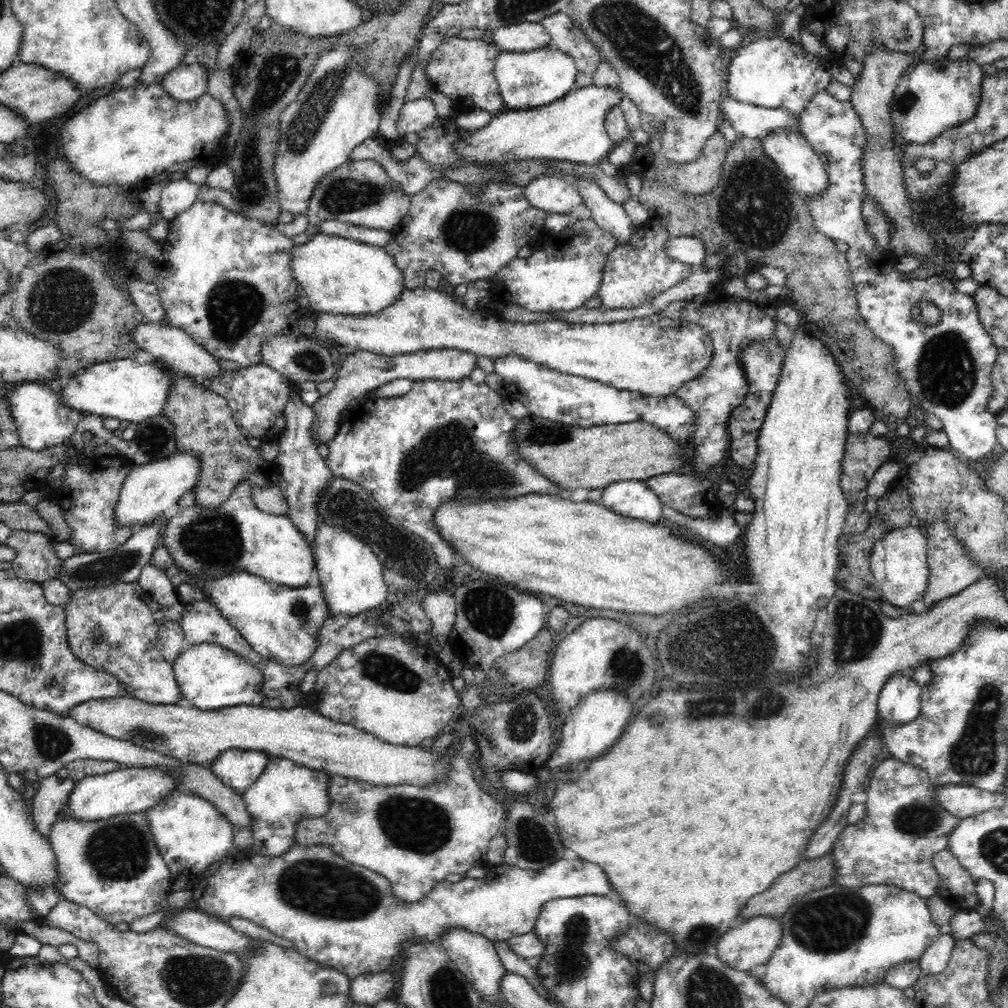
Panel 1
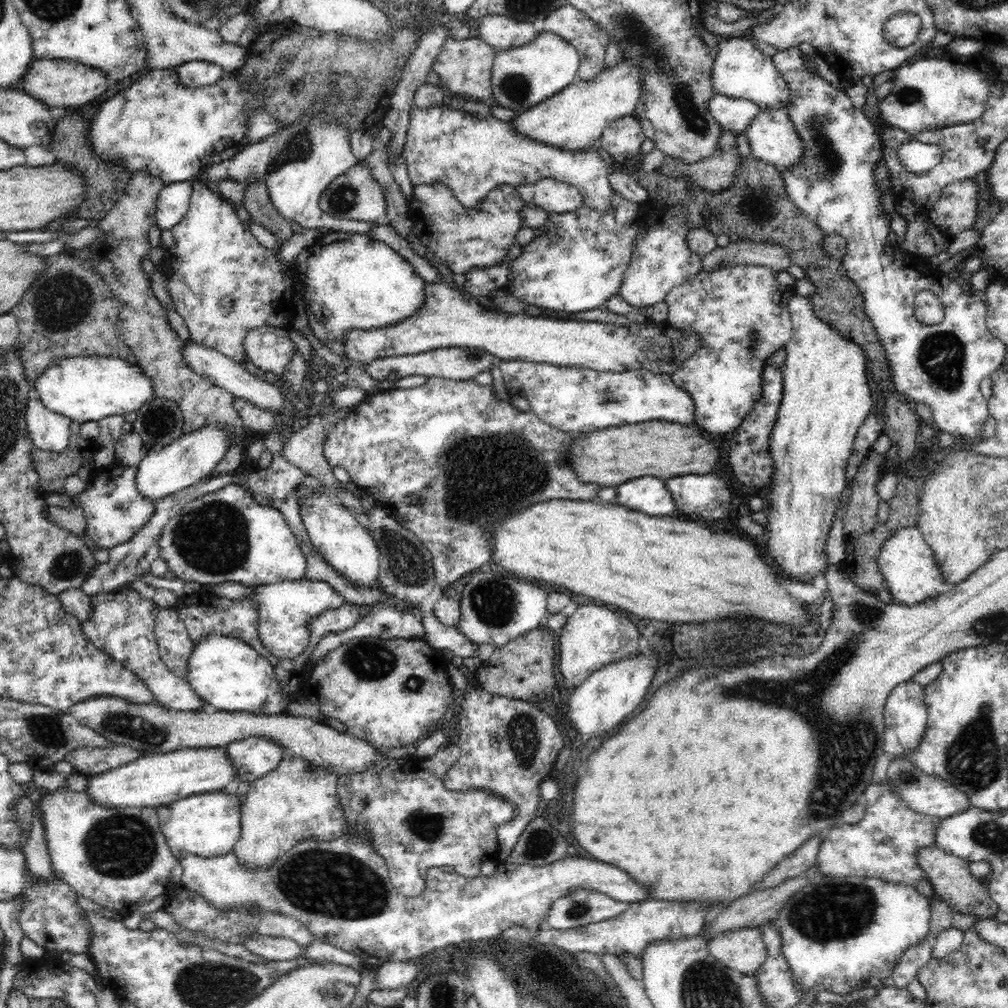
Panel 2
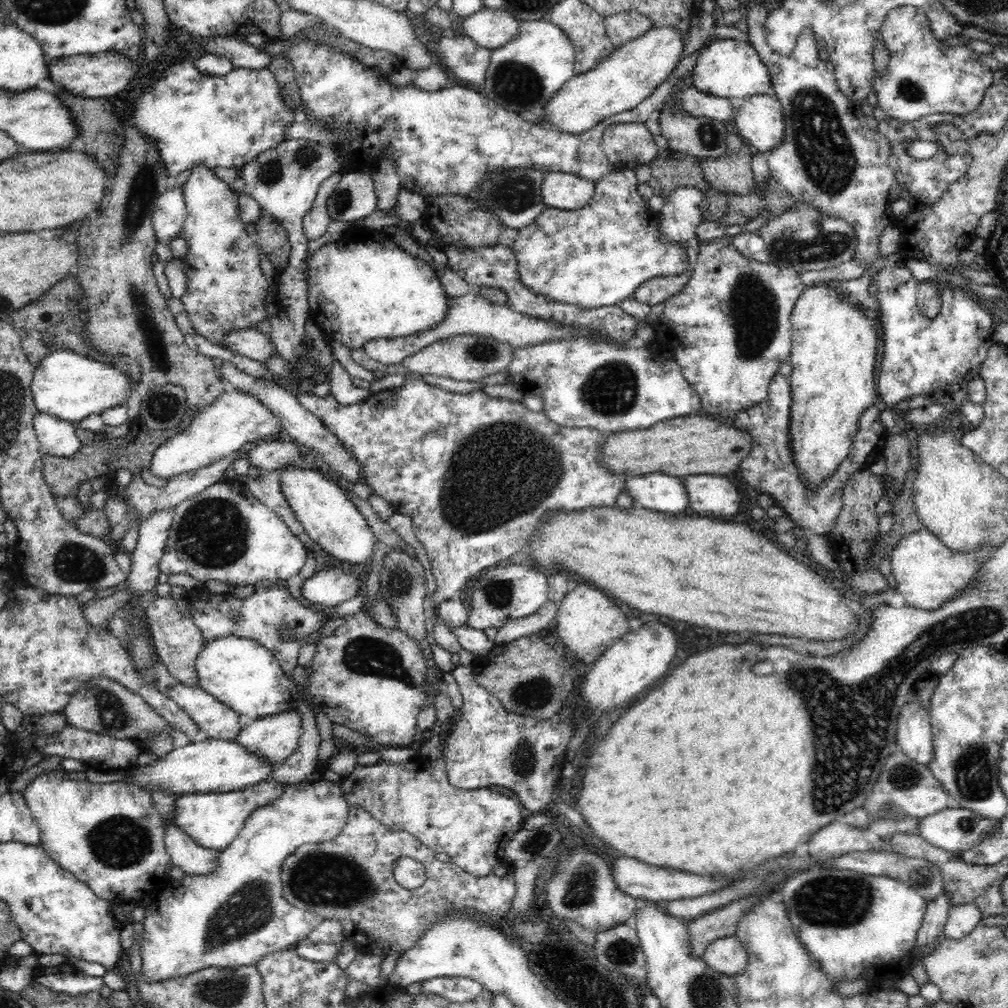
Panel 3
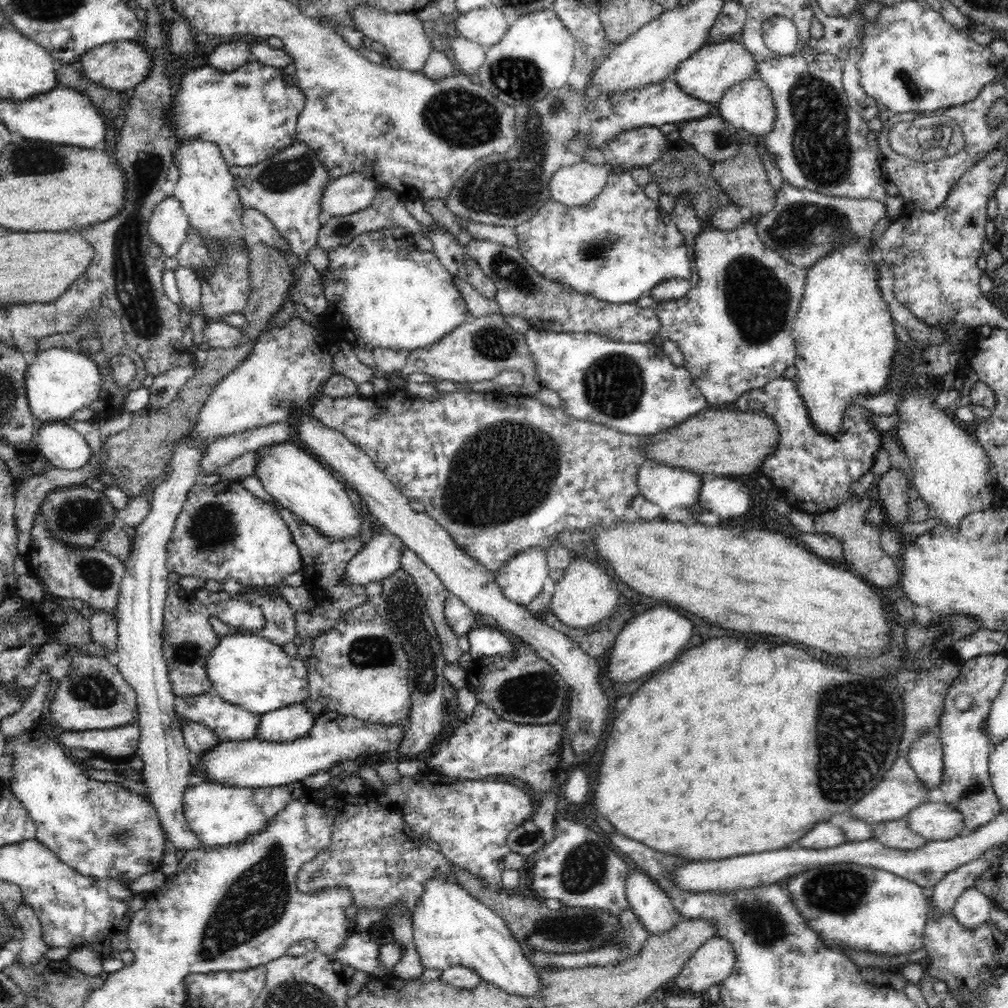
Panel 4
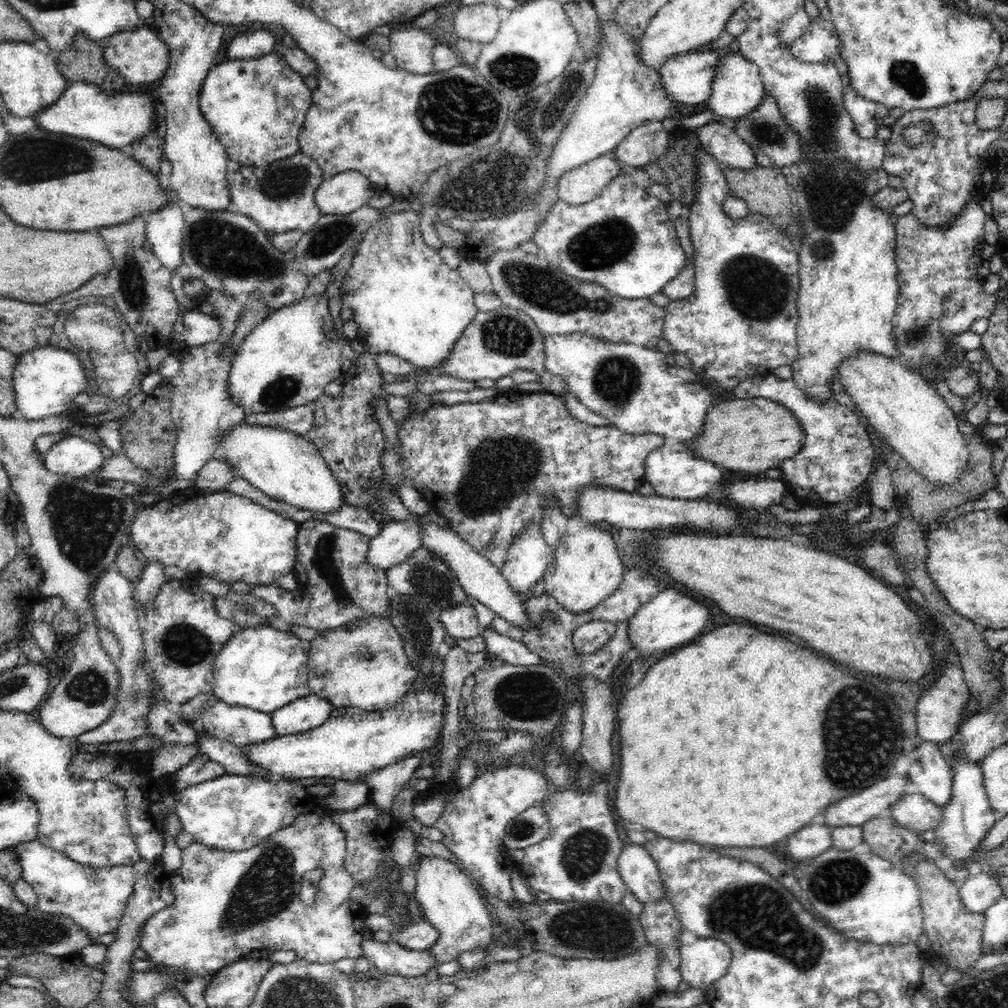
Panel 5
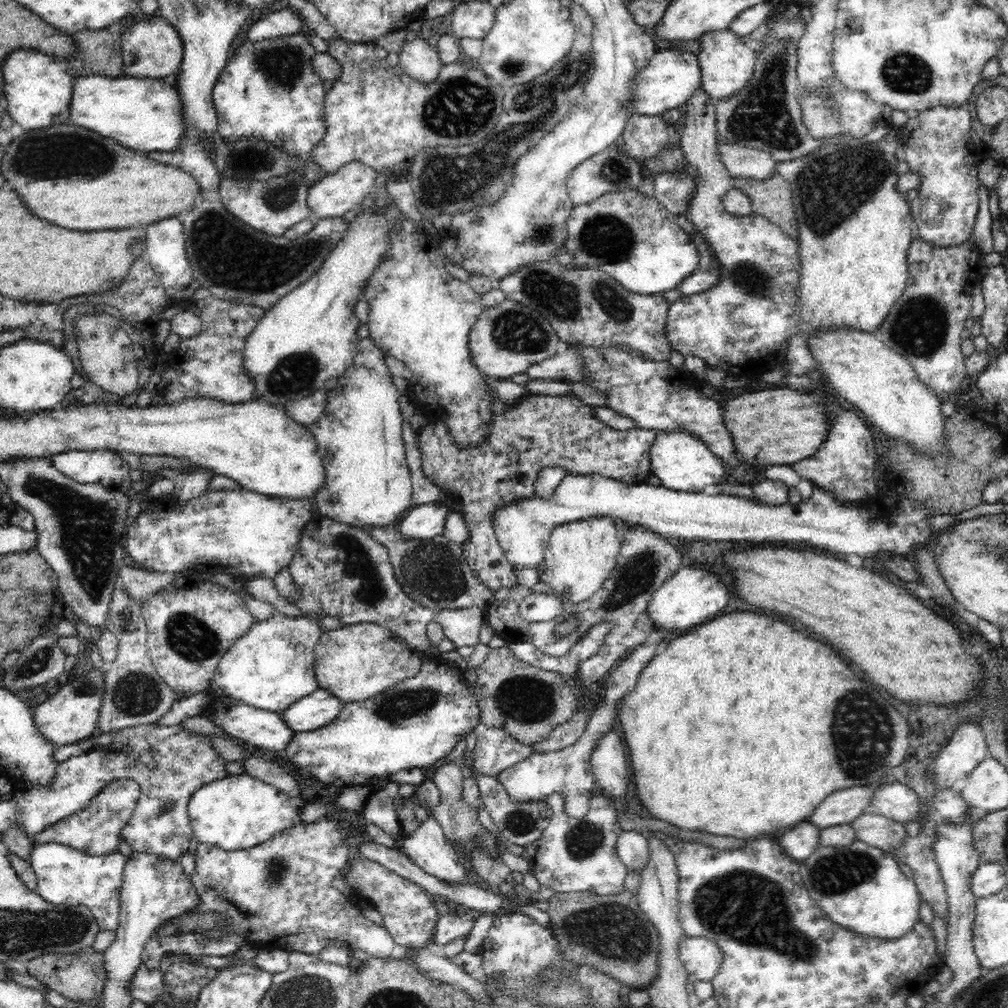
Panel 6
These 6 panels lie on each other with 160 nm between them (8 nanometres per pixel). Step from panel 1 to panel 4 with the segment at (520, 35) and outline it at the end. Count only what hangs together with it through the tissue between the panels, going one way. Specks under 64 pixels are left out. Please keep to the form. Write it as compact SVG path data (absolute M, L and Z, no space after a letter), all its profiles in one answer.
M492 4L464 14L455 14L453 20L462 38L487 48L500 42L509 26L509 20L502 9Z

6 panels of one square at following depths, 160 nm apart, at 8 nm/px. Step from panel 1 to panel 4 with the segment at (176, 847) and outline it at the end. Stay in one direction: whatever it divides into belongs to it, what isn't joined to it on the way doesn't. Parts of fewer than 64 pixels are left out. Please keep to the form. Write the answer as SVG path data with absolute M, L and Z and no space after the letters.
M302 782L283 786L232 787L230 784L201 783L189 787L183 795L185 821L206 847L226 847L259 833L285 806L305 794Z

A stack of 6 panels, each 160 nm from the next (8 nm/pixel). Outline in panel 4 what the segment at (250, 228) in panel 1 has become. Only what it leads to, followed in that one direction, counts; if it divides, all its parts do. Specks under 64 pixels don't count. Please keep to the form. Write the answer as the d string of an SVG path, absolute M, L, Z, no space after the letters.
M190 138L190 140L184 140L184 141L188 141L188 144L184 144L184 146L180 146L180 148L178 148L178 150L176 150L176 154L173 154L174 155L173 164L178 167L179 179L178 179L177 183L175 184L172 196L174 198L176 198L177 201L181 202L181 205L182 205L182 208L184 209L184 212L188 215L189 226L194 226L195 230L198 230L198 233L200 235L202 235L202 237L204 239L206 239L207 250L211 251L211 258L214 258L215 262L219 262L219 264L220 264L220 268L218 270L204 270L204 271L202 271L202 274L199 275L200 276L200 283L202 283L201 306L202 306L202 315L204 315L204 317L203 317L204 322L220 322L220 321L222 321L222 317L226 317L227 315L230 315L230 314L236 315L236 314L243 314L244 313L245 307L247 306L247 303L249 300L249 296L251 294L251 290L253 288L251 286L251 281L250 281L250 276L249 276L249 266L250 266L249 248L248 248L248 244L246 243L246 240L244 239L244 228L242 227L243 222L241 221L242 213L243 213L243 210L246 208L246 206L244 204L241 204L239 194L236 190L236 184L235 184L234 176L232 176L232 174L230 173L228 163L224 160L223 154L220 152L219 146L216 146L215 142L206 142L205 140L202 140L202 138Z

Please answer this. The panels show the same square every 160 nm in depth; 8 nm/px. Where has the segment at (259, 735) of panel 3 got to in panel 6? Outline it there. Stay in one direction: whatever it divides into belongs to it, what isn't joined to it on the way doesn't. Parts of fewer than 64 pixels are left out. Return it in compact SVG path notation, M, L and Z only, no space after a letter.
M318 687L312 694L297 700L281 712L284 722L296 733L313 731L335 720L342 710L340 702L329 690Z

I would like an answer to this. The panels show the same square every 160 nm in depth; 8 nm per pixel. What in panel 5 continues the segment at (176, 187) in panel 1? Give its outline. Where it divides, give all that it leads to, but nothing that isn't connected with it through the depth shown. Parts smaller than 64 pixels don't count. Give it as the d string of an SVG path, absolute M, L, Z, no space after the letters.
M167 201L162 209L144 215L146 219L146 240L151 244L150 252L162 262L162 265L176 271L183 265L184 213L174 201Z

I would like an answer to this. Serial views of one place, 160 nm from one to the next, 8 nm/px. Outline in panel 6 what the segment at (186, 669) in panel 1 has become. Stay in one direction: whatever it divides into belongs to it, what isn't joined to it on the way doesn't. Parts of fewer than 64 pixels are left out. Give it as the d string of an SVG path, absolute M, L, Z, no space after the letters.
M274 610L270 618L253 624L222 656L210 688L214 700L226 702L226 698L230 698L240 704L277 713L286 710L291 704L312 694L319 687L315 675L314 646L318 644L320 635L314 618L296 618Z

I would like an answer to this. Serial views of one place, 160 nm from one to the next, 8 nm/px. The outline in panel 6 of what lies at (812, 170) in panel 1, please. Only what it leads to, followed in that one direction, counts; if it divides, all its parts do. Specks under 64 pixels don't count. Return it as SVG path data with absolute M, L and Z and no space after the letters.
M712 30L702 34L702 50L696 56L701 69L701 80L703 89L714 103L720 102L722 98L730 98L732 94L742 90L748 80L753 76L756 62L756 53L752 51L750 44L738 40L734 33L726 30Z

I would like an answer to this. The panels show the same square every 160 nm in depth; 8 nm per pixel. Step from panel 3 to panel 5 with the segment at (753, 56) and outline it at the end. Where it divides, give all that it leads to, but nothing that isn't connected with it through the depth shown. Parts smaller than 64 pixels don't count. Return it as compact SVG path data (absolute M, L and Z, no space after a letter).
M716 49L690 50L668 58L658 71L661 75L661 88L672 104L702 104L706 103L712 92L712 80L716 77L716 62L720 53Z

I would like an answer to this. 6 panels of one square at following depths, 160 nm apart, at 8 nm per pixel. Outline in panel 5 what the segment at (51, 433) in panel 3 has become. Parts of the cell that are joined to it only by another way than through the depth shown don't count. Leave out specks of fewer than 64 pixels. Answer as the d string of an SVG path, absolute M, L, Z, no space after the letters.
M69 435L51 446L44 461L48 470L78 479L97 473L106 455L101 445Z

